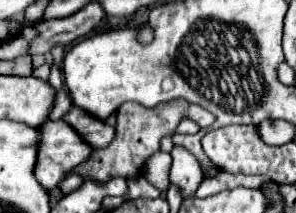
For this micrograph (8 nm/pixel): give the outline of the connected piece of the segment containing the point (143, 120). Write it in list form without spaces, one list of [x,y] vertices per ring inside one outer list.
[[[125,102],[117,110],[115,140],[103,150],[93,150],[91,158],[83,162],[83,166],[75,168],[75,174],[89,178],[89,180],[101,180],[101,182],[115,178],[115,174],[125,180],[139,178],[143,174],[143,166],[149,160],[149,156],[159,150],[161,138],[171,136],[175,128],[179,126],[181,118],[184,117],[192,119],[200,128],[208,127],[215,121],[215,117],[209,111],[199,105],[189,104],[189,102],[167,102],[167,106],[157,106],[155,110],[147,110],[145,106],[139,106],[137,102]]]

